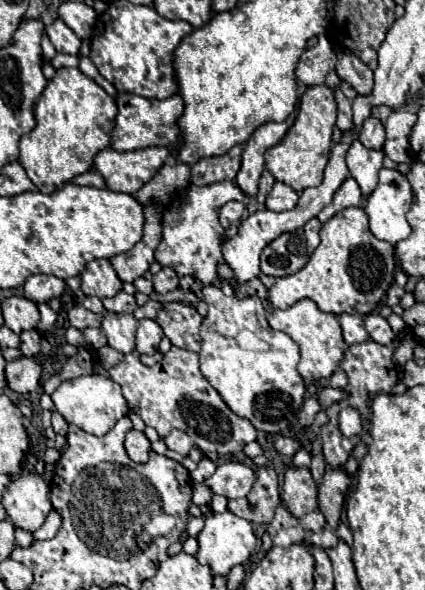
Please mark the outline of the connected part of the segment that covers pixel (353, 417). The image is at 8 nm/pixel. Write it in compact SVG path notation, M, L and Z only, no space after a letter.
M344 407L340 411L340 419L338 419L338 425L340 425L340 433L344 437L354 437L362 431L362 421L360 421L360 413L352 407Z

